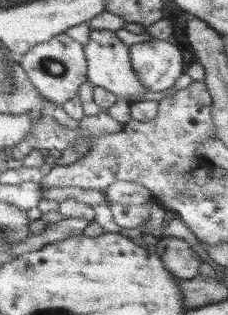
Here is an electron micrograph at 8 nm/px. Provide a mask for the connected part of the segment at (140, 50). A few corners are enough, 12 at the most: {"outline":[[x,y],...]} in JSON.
{"outline":[[167,40],[129,47],[145,91],[170,89],[184,73]]}

